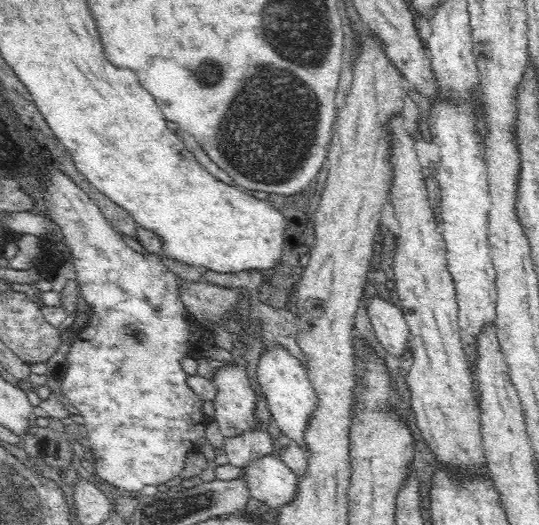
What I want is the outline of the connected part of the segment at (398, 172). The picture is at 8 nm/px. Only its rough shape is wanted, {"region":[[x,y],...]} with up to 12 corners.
{"region":[[389,122],[417,427],[481,466],[479,406],[418,137]]}

